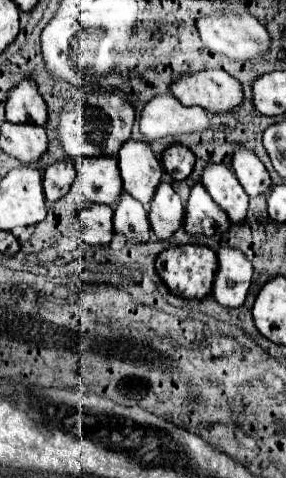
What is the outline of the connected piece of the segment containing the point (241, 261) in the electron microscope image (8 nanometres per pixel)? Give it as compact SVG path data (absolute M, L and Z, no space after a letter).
M236 248L218 250L218 272L212 288L212 296L224 308L240 308L248 296L252 280L250 260Z

